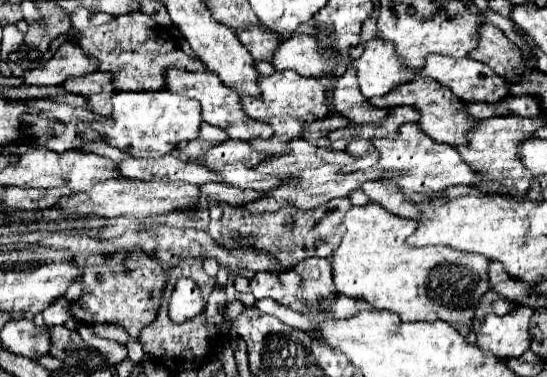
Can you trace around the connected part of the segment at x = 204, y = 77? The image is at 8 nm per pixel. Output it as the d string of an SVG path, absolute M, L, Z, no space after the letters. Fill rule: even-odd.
M169 69L165 75L165 89L173 91L173 93L181 93L187 95L189 99L197 99L203 107L203 121L209 125L215 125L219 129L225 129L229 139L239 139L239 141L249 141L253 137L261 137L261 139L269 139L273 135L273 129L267 123L255 121L251 119L243 107L241 107L241 97L237 91L225 87L217 75L211 75L211 71L203 71L203 73L189 73L189 71L179 71L179 69Z

